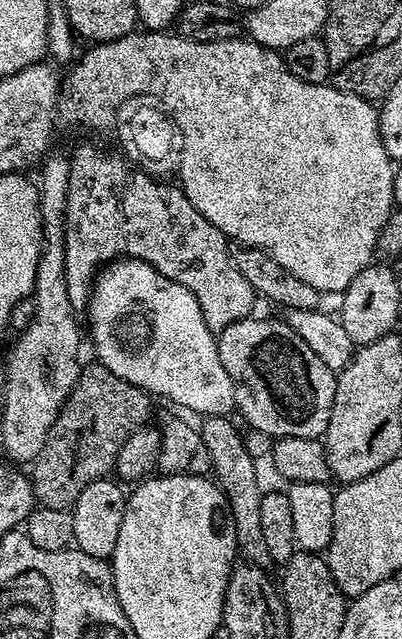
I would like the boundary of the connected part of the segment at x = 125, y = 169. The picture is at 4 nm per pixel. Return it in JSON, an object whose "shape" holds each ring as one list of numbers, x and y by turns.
{"shape":[[82,144,70,156,68,178,68,206,66,207,66,249,64,250,64,282,68,286,68,302,75,310,87,307,91,285,100,269,121,257,134,257,151,264,162,275,187,287,196,296,203,311,204,322,215,334,222,332,232,322,240,322,251,315,256,294,230,257,231,245,224,233,187,198,181,187,157,184,153,175,127,162,121,155,113,156,94,144]]}

